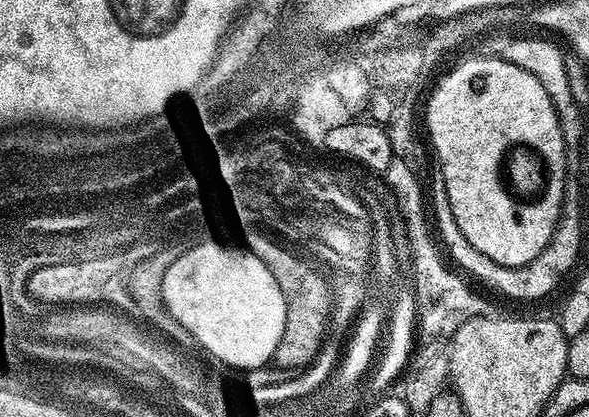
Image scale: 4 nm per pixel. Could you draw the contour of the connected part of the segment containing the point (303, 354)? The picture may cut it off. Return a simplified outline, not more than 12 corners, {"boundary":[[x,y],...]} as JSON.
{"boundary":[[287,255],[271,275],[287,301],[287,350],[303,368],[321,347],[315,330],[327,326],[327,290]]}

